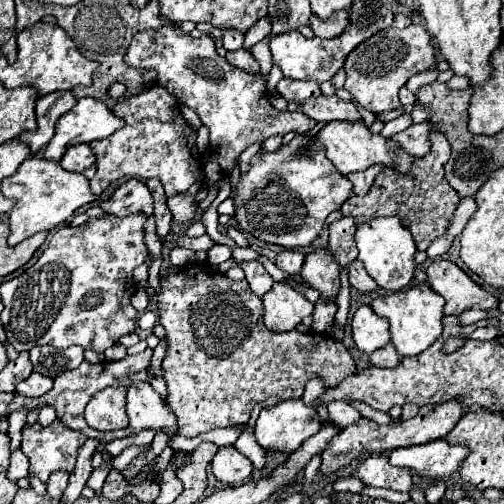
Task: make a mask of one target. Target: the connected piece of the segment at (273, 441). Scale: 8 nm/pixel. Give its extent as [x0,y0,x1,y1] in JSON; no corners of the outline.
[255,400,321,454]

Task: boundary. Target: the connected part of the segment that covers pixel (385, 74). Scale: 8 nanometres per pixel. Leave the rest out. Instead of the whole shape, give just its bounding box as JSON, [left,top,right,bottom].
[343,26,435,114]

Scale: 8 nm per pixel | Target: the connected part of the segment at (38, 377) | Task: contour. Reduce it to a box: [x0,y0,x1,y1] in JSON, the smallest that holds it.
[15,372,53,398]

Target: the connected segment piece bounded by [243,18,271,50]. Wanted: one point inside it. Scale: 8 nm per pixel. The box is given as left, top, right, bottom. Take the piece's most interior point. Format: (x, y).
(261, 28)

